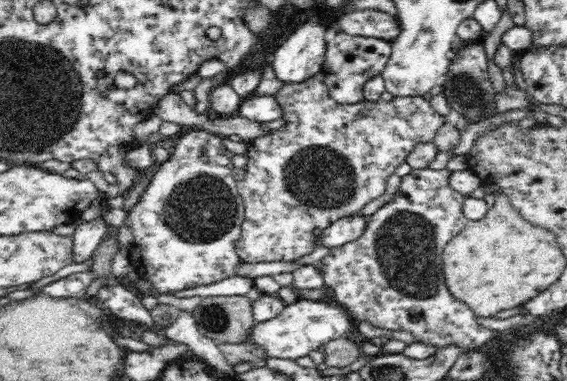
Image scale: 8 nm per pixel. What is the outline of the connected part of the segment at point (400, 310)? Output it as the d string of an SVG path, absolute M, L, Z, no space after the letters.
M411 169L401 177L393 196L368 217L361 236L337 249L330 249L320 260L324 286L331 290L321 302L337 305L355 324L369 323L385 331L407 331L416 342L435 347L437 351L445 351L453 344L462 353L469 353L497 338L499 333L481 326L475 312L461 300L456 300L445 283L442 265L445 246L468 221L462 211L466 196L451 190L449 175L446 169L435 172Z

